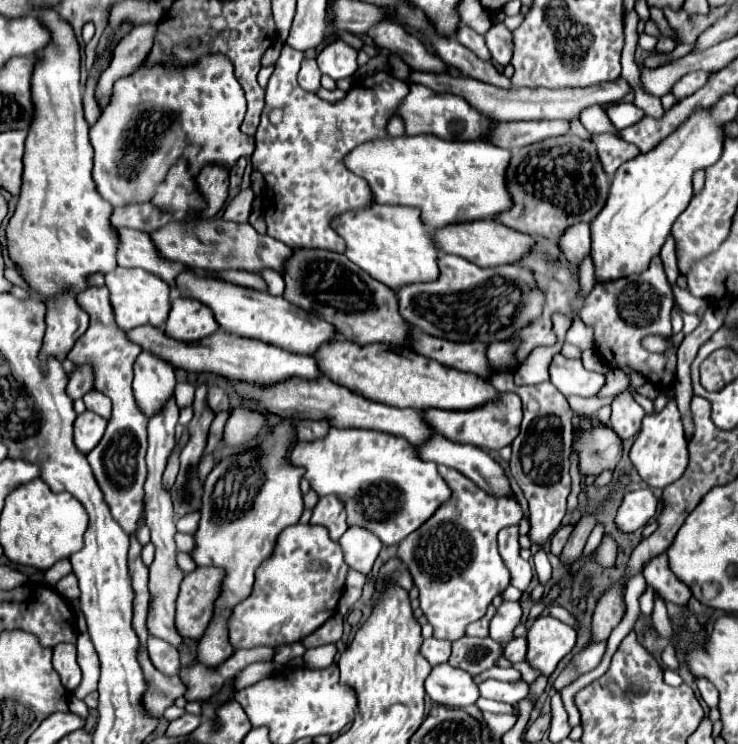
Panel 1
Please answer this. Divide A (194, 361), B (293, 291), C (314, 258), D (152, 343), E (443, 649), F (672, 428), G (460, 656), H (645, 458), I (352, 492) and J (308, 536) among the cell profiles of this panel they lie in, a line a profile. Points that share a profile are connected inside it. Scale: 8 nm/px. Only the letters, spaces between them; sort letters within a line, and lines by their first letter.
A D
B C
E
F H
G
I
J

